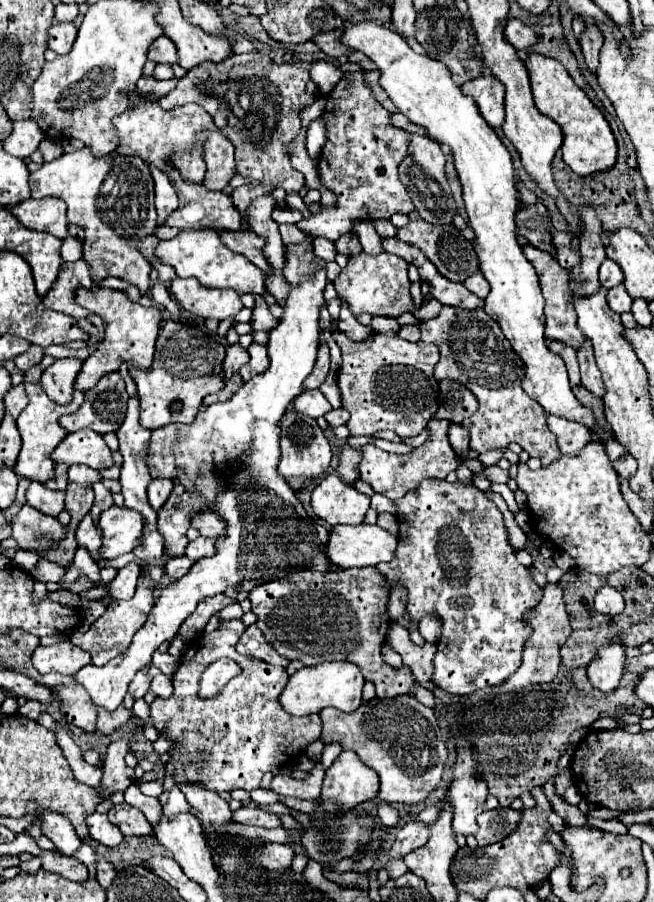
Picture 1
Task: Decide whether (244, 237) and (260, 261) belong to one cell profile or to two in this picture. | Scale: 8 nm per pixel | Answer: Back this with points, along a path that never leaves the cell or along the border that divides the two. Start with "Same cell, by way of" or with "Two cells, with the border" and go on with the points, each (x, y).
Same cell, by way of (254, 252)

